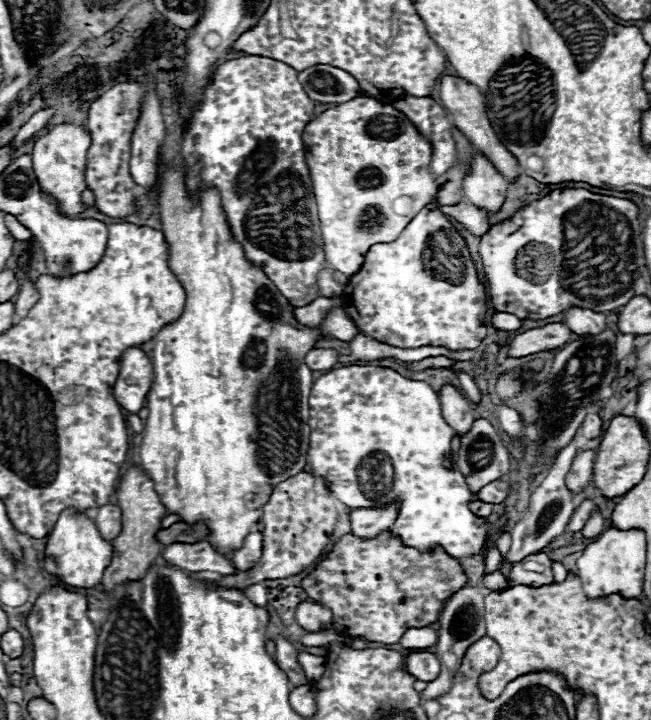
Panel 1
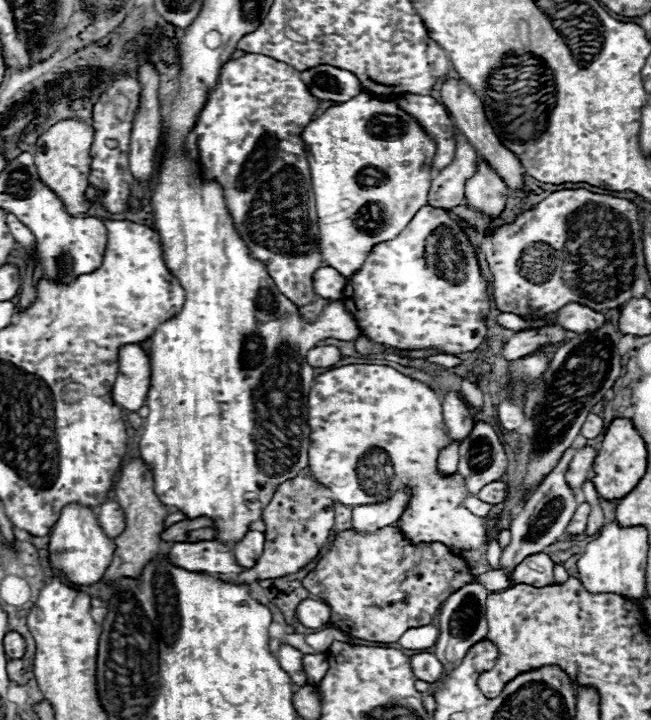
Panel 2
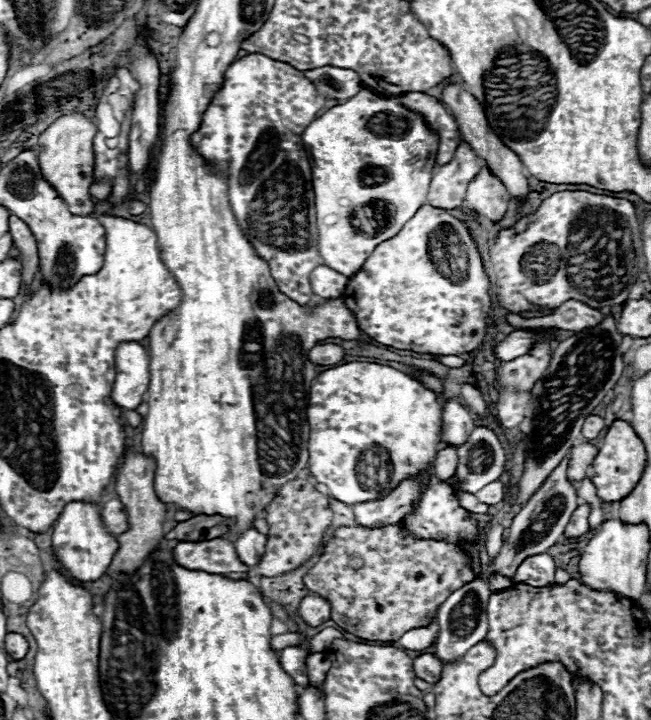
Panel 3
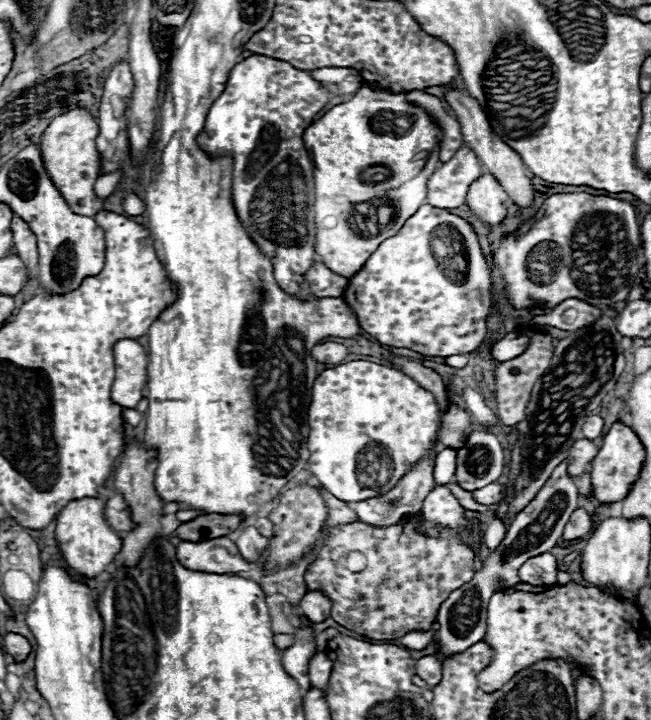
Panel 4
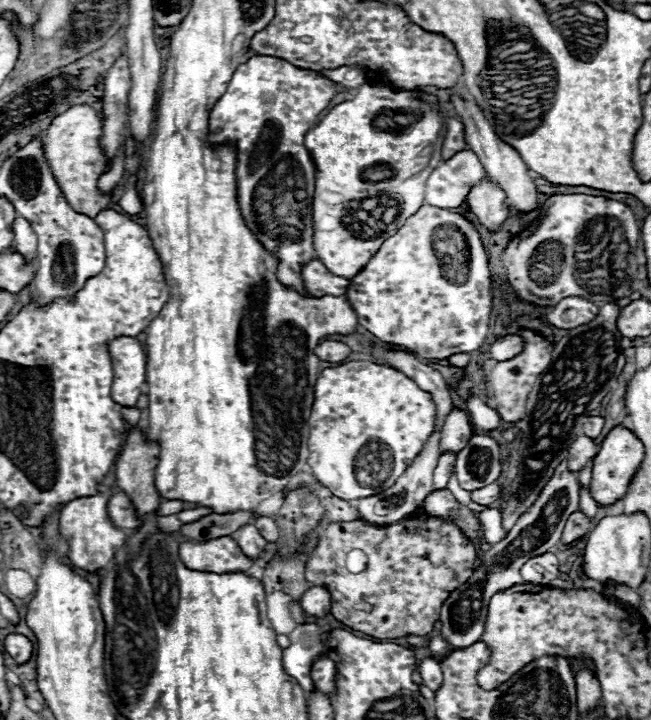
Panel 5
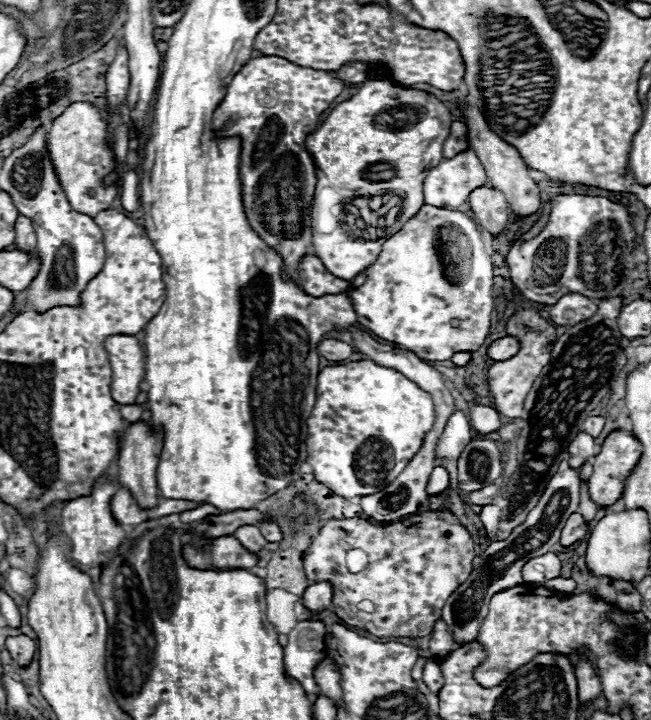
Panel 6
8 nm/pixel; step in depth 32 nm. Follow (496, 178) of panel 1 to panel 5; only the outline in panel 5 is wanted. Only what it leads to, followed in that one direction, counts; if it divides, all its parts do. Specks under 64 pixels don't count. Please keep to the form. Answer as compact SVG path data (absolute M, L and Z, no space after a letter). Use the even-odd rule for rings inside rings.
M488 176L468 192L466 200L470 212L476 214L482 226L488 230L496 230L508 218L508 200L502 188L492 182Z

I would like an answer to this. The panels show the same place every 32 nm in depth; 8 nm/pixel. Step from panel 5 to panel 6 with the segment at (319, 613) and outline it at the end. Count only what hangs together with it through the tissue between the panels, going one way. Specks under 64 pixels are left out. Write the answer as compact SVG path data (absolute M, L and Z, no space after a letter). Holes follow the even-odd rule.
M328 582L312 584L312 586L306 588L302 600L304 600L304 606L306 606L310 612L328 610L330 604L332 604L332 588L330 588Z

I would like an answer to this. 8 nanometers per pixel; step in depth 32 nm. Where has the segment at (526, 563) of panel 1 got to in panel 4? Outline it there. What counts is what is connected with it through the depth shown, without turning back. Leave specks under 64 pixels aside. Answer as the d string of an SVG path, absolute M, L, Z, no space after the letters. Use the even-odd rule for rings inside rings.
M550 552L528 558L520 566L520 582L532 586L552 586L556 582L556 558Z

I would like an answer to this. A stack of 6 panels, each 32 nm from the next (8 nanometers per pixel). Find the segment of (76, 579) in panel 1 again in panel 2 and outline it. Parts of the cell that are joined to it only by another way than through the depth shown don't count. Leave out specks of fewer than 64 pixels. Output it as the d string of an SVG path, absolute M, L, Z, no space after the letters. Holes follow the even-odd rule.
M66 506L56 520L52 532L50 532L50 542L48 542L48 554L50 554L50 568L64 576L70 584L74 586L92 586L102 580L108 564L112 562L114 554L114 540L106 538L104 532L98 526L96 516L92 514L92 508L82 508L82 506Z

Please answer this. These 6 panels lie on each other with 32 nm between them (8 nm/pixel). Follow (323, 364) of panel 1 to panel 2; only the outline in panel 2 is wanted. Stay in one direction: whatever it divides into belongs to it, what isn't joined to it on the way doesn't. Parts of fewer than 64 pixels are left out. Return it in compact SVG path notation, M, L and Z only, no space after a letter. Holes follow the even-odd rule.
M322 346L322 348L312 348L306 356L308 364L312 368L332 368L340 360L340 350L334 346Z

